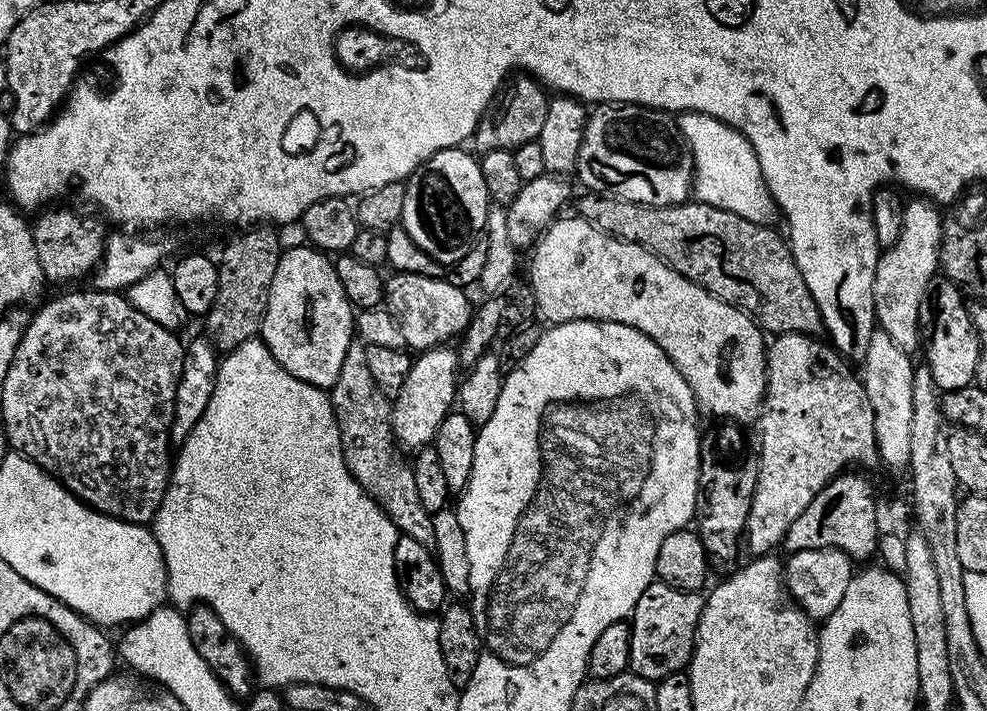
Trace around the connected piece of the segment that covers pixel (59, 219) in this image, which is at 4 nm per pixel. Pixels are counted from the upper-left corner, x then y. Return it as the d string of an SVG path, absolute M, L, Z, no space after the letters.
M52 206L41 211L31 225L34 246L38 250L38 262L42 262L45 281L76 280L84 271L99 265L106 243L106 231L92 216L83 216L72 208Z

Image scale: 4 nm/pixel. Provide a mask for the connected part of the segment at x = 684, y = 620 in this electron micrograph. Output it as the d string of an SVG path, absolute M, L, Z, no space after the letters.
M661 582L646 586L630 617L629 669L653 682L675 672L684 672L691 665L692 652L696 649L696 631L704 612L704 601L699 591L687 592Z

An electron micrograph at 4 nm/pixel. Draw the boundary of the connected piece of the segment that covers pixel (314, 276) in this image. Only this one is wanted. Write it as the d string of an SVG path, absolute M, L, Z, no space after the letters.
M319 248L281 251L260 336L270 354L294 378L325 390L338 382L342 358L354 343L354 309L338 282L335 263Z

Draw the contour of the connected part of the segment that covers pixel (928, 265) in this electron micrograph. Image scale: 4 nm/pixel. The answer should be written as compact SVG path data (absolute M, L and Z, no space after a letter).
M924 198L909 199L904 206L902 234L894 246L883 249L876 261L874 274L874 306L879 331L885 332L902 351L912 354L921 347L920 307L933 276L940 268L941 209Z

